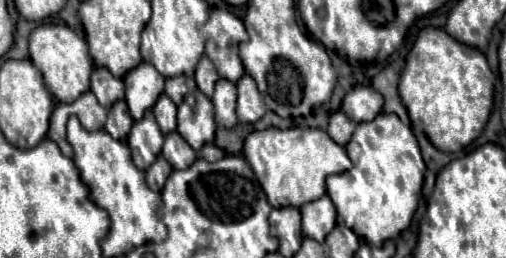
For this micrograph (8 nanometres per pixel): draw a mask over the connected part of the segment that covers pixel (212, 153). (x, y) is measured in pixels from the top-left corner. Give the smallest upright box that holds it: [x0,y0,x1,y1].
[198,144,224,160]

